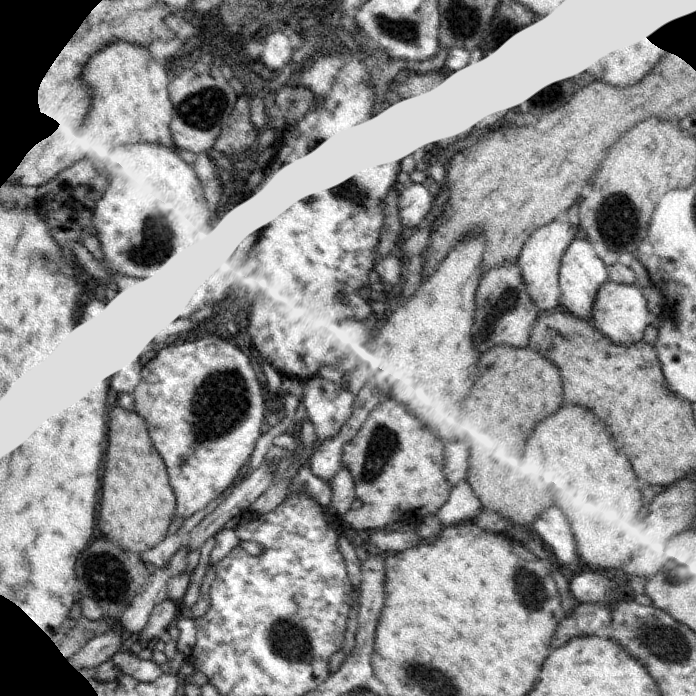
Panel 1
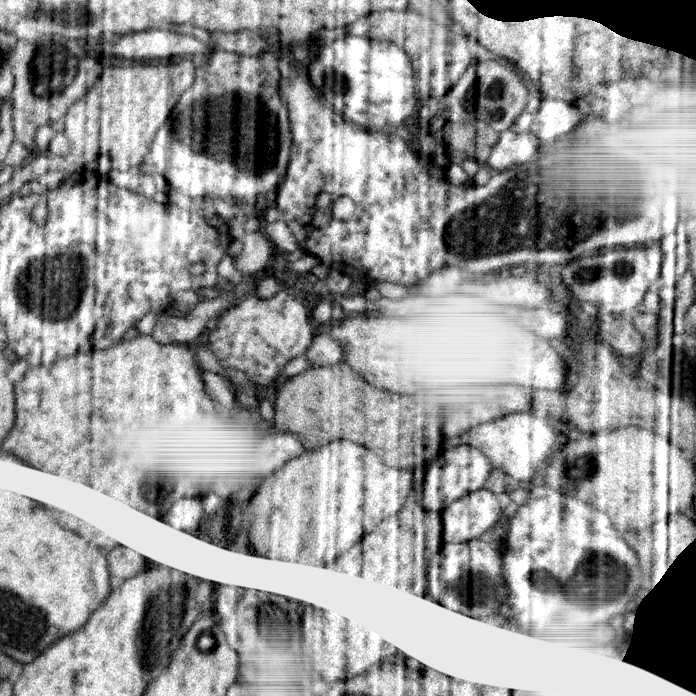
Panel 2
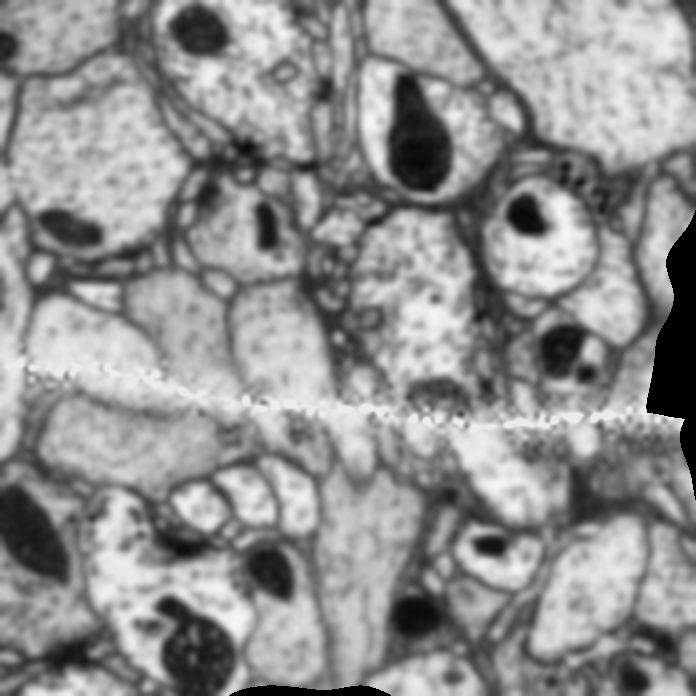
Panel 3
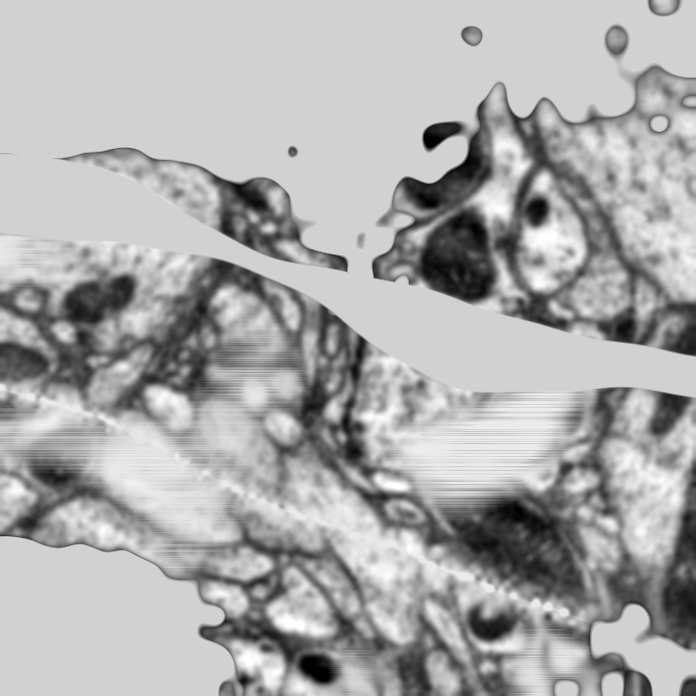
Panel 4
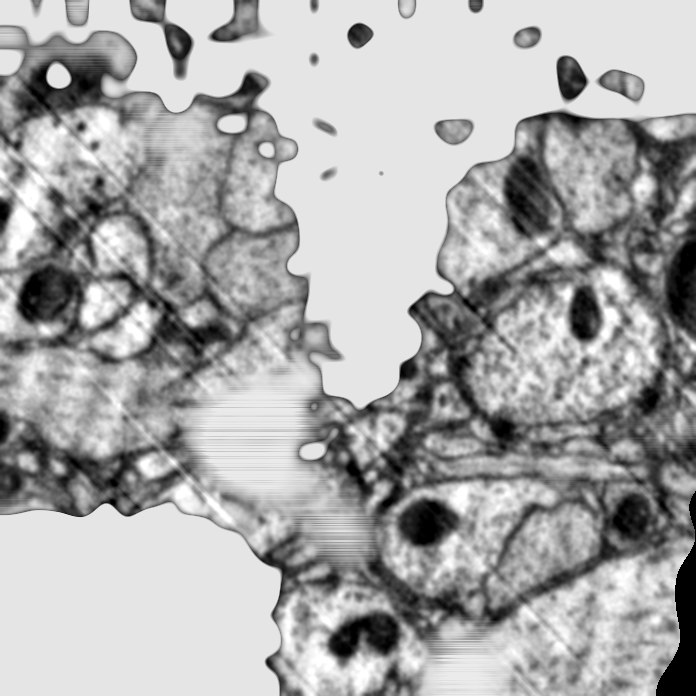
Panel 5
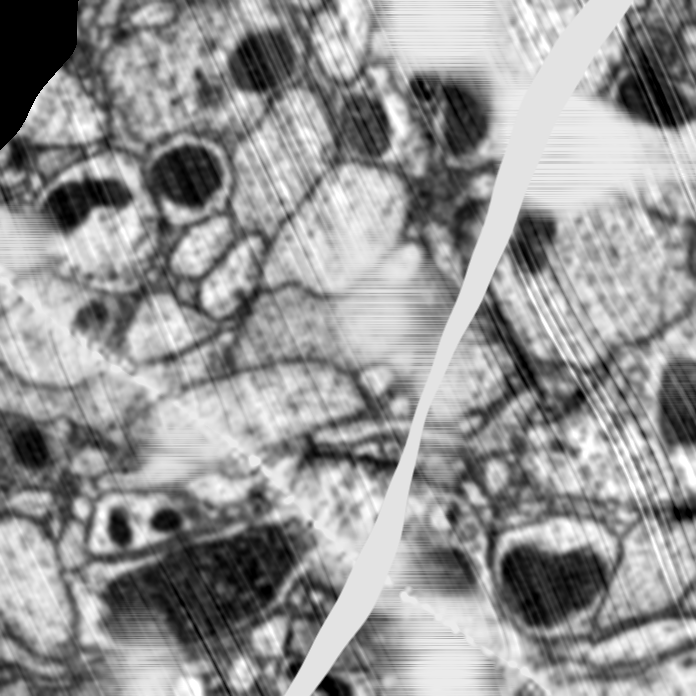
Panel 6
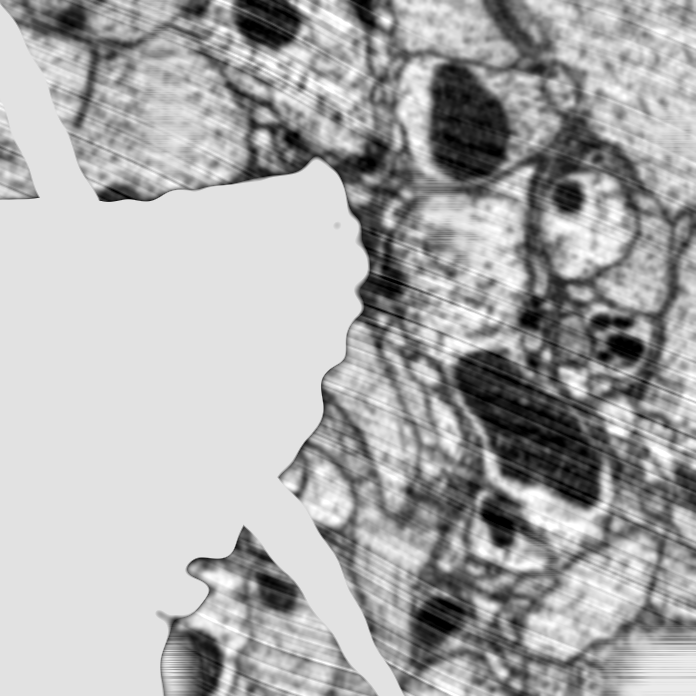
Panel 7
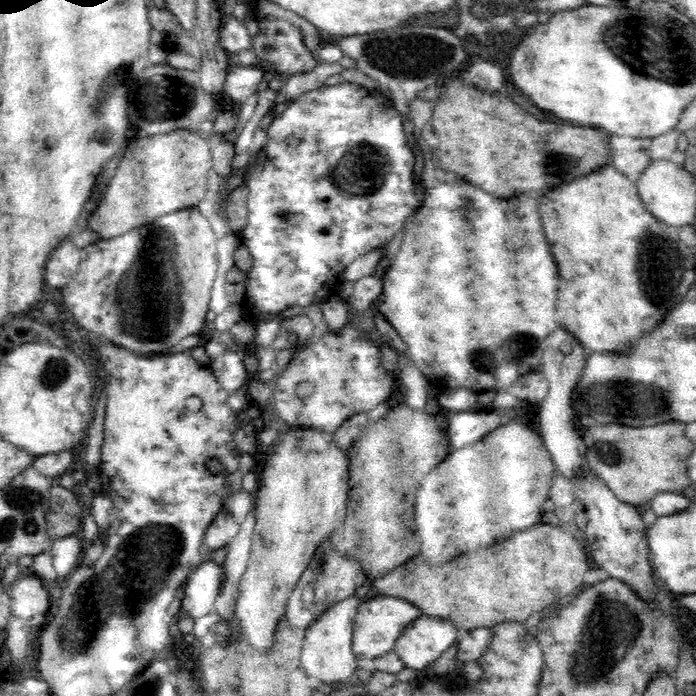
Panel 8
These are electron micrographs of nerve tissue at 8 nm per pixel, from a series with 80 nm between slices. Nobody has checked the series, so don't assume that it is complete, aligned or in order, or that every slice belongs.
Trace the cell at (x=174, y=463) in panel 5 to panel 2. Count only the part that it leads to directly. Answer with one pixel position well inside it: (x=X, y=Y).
(x=523, y=291)

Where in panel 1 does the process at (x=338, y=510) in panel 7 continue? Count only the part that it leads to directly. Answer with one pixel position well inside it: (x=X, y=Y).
(x=539, y=260)

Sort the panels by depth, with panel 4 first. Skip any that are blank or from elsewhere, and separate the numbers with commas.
4, 6, 2, 7, 8, 3, 1, 5

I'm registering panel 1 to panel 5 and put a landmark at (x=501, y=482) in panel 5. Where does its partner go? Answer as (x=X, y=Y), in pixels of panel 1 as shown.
(x=211, y=486)

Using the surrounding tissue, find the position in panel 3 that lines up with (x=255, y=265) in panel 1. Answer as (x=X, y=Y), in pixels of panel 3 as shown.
(x=454, y=284)

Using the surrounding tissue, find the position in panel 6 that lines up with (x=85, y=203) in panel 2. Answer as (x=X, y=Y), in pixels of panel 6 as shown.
(x=683, y=485)

